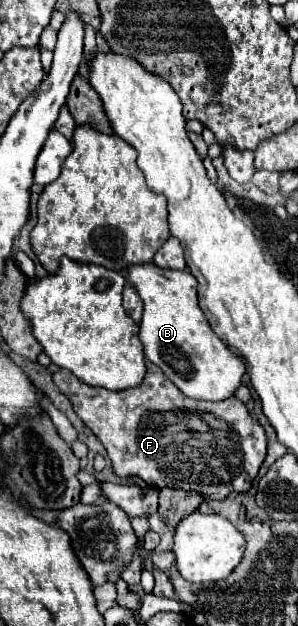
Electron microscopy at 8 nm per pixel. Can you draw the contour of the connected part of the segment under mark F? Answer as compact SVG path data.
M146 362L146 376L138 388L112 392L106 388L90 388L74 380L72 372L60 370L52 374L58 390L72 402L80 420L96 434L112 460L114 472L122 478L140 476L150 488L182 488L202 492L210 500L226 498L230 492L248 492L266 458L264 428L252 420L248 408L230 396L220 402L190 400L184 396L154 364Z

